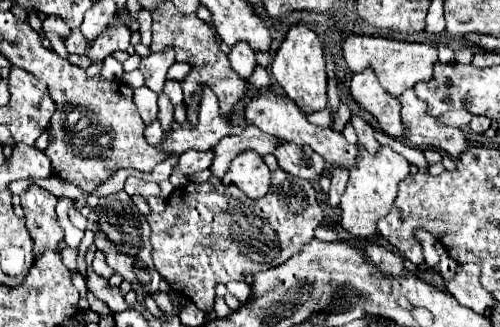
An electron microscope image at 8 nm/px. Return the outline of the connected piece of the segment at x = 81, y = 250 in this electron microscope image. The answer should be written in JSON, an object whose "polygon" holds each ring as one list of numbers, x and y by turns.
{"polygon":[[86,229,84,236,81,240,81,243,77,247,78,249,78,257,77,257,78,270,83,275,85,280,87,279,87,275,86,275,87,265,85,262,85,253,88,250,88,248,93,244,93,242,94,242,93,232]]}

